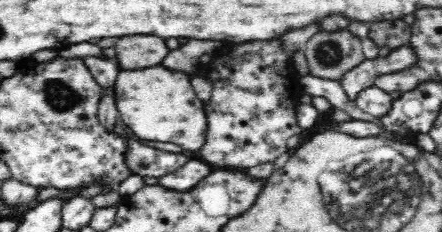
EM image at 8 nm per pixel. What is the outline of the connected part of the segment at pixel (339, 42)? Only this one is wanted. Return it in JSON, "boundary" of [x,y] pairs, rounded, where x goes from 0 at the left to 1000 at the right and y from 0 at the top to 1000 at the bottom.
{"boundary":[[[762,125],[762,134],[719,134],[690,194],[679,207],[692,237],[699,315],[735,341],[769,345],[771,328],[785,315],[794,293],[812,280],[826,250],[821,241],[821,203],[812,159],[785,125]]]}

